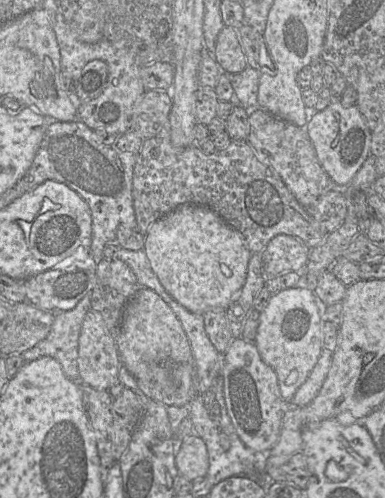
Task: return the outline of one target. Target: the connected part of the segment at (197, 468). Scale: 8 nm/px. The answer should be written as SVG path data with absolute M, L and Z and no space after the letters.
M195 433L186 436L175 454L178 474L190 482L204 479L208 472L209 459L204 441Z

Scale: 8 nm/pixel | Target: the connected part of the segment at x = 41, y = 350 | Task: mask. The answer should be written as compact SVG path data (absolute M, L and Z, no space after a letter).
M86 295L72 310L55 312L47 337L33 348L20 354L24 362L43 356L53 357L59 362L64 374L70 380L80 381L77 365L78 338L83 319L89 310L90 295Z

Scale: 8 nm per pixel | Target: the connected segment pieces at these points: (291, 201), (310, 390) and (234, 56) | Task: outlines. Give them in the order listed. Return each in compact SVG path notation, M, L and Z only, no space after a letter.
M170 124L153 137L145 139L138 153L133 171L132 198L137 231L145 236L150 226L183 204L206 206L214 210L229 226L237 230L252 254L262 254L269 241L280 234L299 239L310 249L328 235L321 225L308 214L270 167L261 163L247 141L231 141L223 150L203 153L197 144L175 147L171 143Z
M323 349L320 357L305 382L297 389L289 406L303 407L319 393L332 364L333 352Z
M224 26L218 33L212 55L226 73L239 73L248 66L238 32L231 26Z

